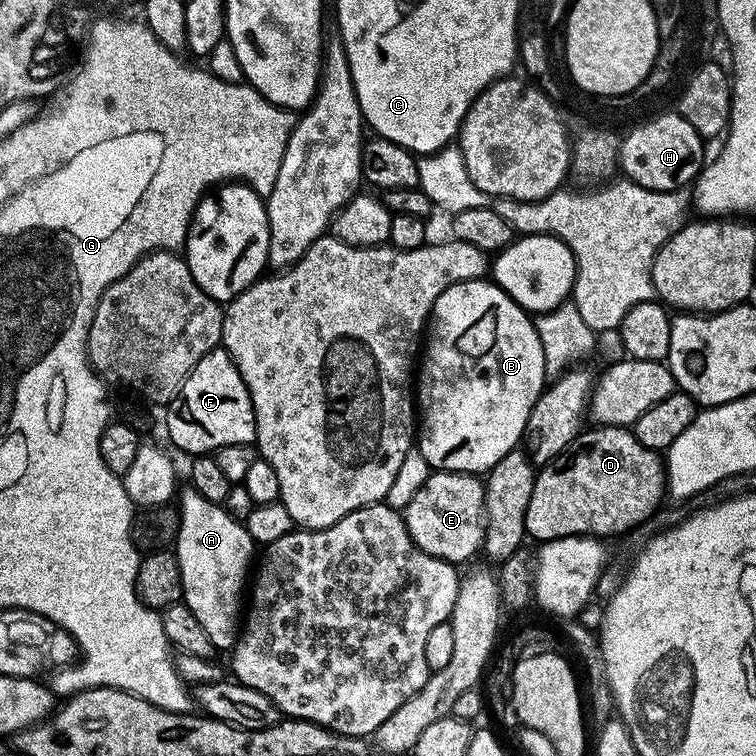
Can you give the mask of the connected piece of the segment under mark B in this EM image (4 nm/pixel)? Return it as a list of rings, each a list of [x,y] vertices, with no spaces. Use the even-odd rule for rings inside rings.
[[[483,279],[450,286],[450,290],[438,298],[418,368],[418,384],[419,380],[418,452],[424,455],[429,469],[487,474],[506,454],[521,447],[530,414],[550,379],[542,338],[533,317],[519,308],[496,283]]]

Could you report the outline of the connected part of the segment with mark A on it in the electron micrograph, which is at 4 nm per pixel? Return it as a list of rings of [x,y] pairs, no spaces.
[[[191,486],[179,493],[178,511],[180,533],[174,553],[180,563],[184,583],[183,603],[194,610],[198,622],[202,622],[206,634],[210,634],[210,642],[214,642],[216,649],[235,649],[242,628],[240,599],[243,596],[245,599],[246,585],[253,567],[252,555],[258,552],[258,545],[250,538],[247,527],[241,521],[235,520],[217,505],[206,502],[206,498],[202,498],[202,494],[195,492]]]

